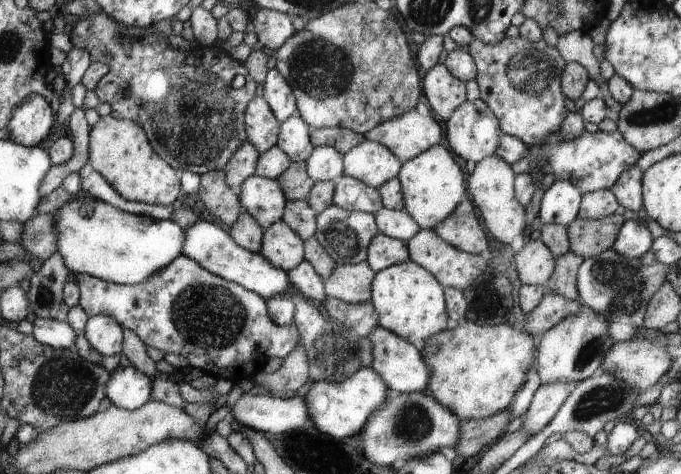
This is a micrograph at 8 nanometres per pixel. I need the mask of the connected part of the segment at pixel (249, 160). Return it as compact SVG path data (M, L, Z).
M244 142L231 158L231 161L224 166L223 172L226 176L226 182L238 191L243 183L255 175L256 162L260 156L258 148L250 142Z

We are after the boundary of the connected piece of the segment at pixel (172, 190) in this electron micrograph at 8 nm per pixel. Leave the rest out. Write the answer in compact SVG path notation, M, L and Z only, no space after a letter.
M112 115L100 117L90 130L88 163L125 200L168 206L180 196L176 170L156 154L138 122Z

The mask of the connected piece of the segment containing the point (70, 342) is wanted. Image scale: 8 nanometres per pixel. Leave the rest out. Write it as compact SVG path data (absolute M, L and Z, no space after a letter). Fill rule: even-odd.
M31 316L34 332L32 337L44 346L55 347L56 350L74 349L79 333L65 321L44 320Z

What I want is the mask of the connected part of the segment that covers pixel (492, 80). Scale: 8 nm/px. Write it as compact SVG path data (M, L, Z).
M505 36L496 44L474 38L468 52L477 67L475 80L480 86L480 99L498 116L504 135L514 136L530 147L542 144L544 138L562 129L568 114L560 78L569 63L558 48L548 46L543 39L529 42Z

